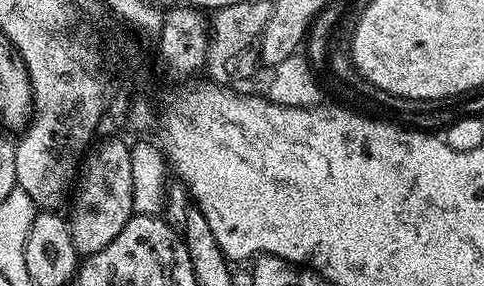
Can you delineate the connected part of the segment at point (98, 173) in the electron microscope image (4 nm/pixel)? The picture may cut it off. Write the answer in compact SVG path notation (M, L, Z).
M105 138L101 142L96 141L87 151L79 168L80 174L75 182L71 196L71 214L69 213L70 228L72 230L72 242L80 255L86 256L97 253L107 246L116 234L134 215L133 211L133 180L131 180L131 156L130 145L119 138Z

